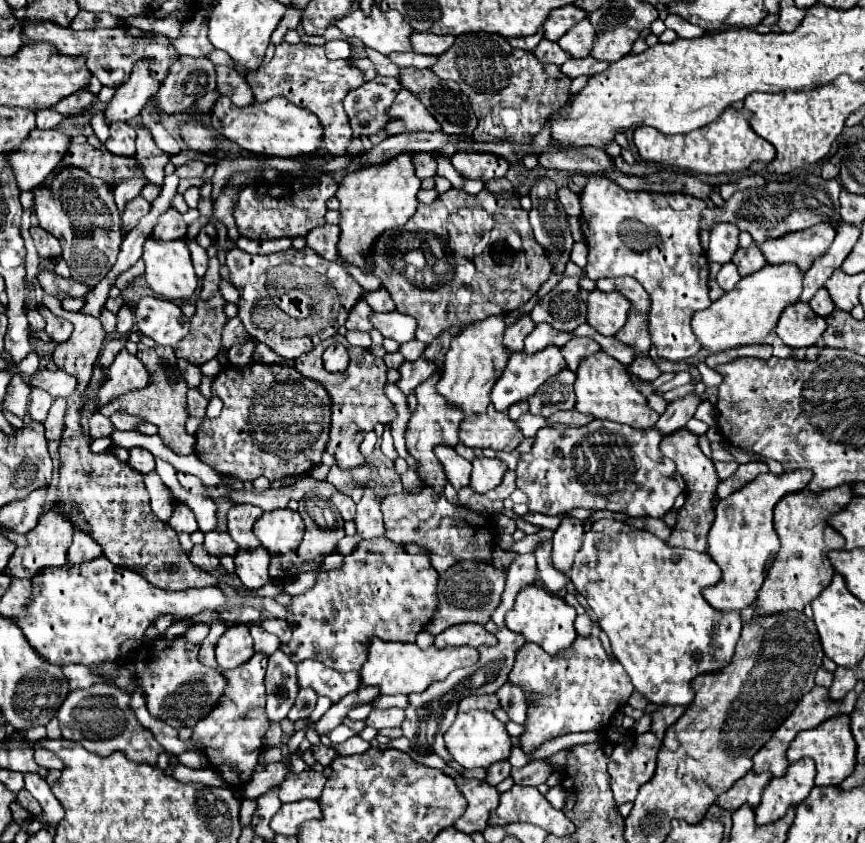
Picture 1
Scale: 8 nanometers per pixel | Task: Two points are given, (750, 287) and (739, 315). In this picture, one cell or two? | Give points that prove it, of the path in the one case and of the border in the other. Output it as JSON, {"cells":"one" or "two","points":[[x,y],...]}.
{"cells":"one","points":[[739,301]]}

